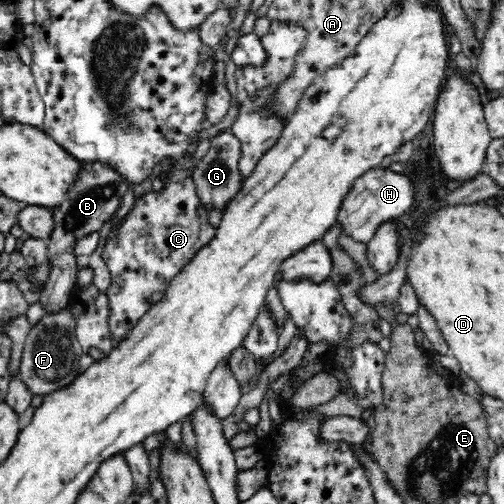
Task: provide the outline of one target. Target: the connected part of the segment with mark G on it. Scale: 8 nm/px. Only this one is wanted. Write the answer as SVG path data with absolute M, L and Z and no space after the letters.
M228 128L217 133L205 145L206 153L202 158L196 159L197 165L191 171L190 186L198 189L200 202L204 203L208 211L212 208L222 210L242 184L237 167L237 162L241 158L241 142Z

